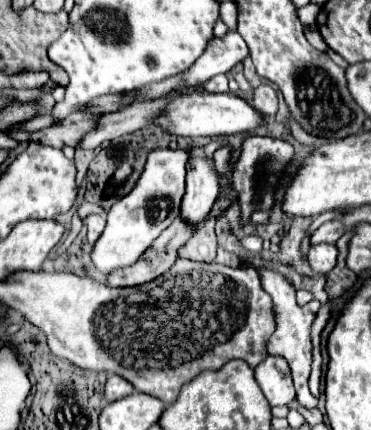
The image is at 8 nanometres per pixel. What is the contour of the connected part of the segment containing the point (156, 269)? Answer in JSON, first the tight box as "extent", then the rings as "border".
{"extent":[108,218,192,286],"border":[[[180,218],[174,220],[174,224],[168,226],[168,230],[152,242],[152,248],[140,256],[140,260],[128,268],[120,268],[108,276],[110,286],[138,286],[144,282],[154,280],[156,276],[170,270],[170,266],[176,262],[176,254],[180,246],[190,238],[192,228],[184,224]]]}

